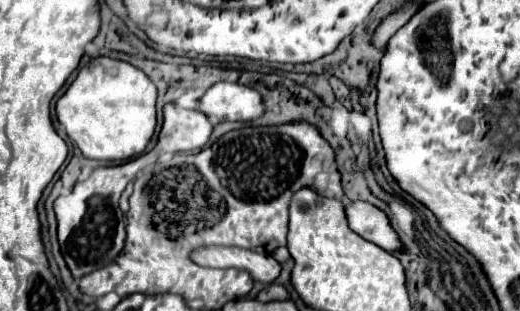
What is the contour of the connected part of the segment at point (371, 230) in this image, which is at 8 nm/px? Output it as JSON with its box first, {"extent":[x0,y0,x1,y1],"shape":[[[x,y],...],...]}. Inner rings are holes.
{"extent":[345,200,401,252],"shape":[[[361,200],[349,202],[345,206],[345,216],[347,216],[349,228],[361,238],[381,246],[387,252],[401,248],[401,240],[397,232],[391,228],[385,212],[381,212],[377,206]]]}

